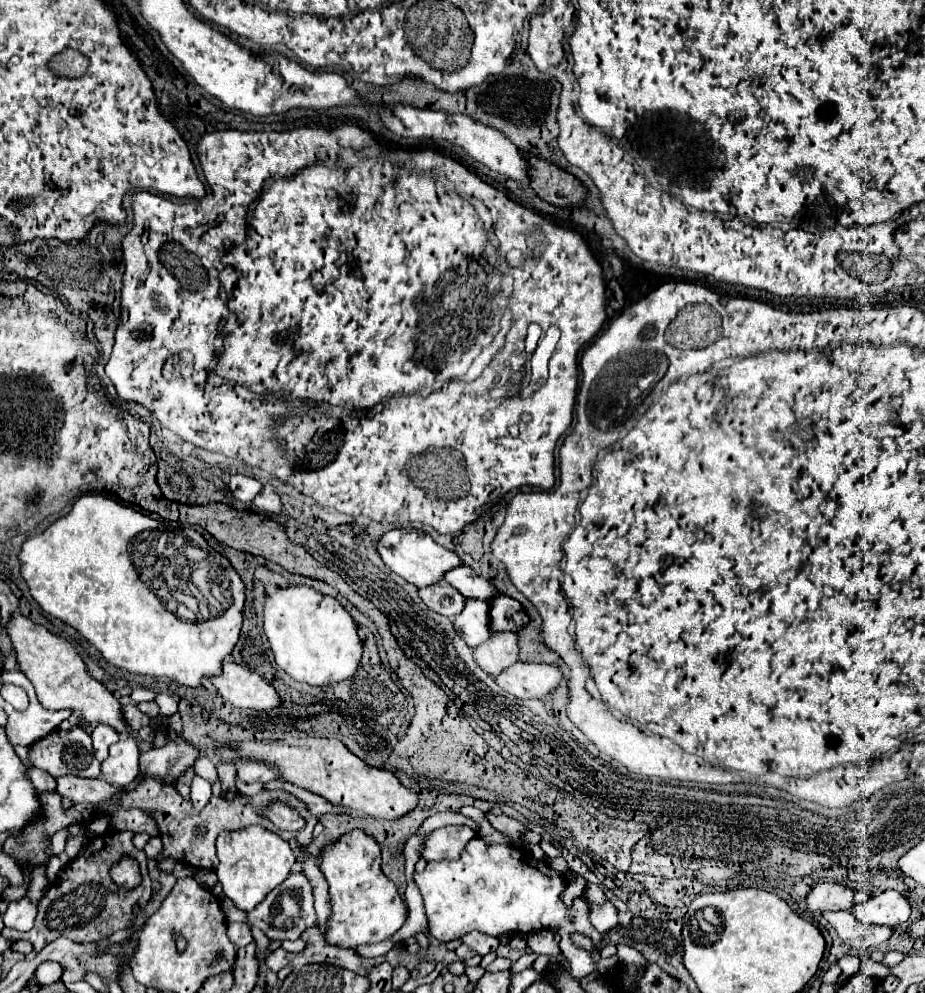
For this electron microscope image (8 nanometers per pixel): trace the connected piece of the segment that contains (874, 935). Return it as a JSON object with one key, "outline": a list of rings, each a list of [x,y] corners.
{"outline":[[[851,910],[823,912],[823,918],[835,928],[835,932],[843,940],[843,944],[847,944],[849,948],[855,948],[855,950],[875,948],[875,946],[883,944],[885,940],[889,940],[893,934],[891,928],[863,924],[861,920],[857,920],[853,916]]]}

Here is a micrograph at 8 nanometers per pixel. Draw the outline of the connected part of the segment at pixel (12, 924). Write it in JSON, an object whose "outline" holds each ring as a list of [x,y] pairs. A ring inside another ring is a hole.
{"outline":[[[23,896],[21,900],[15,900],[9,904],[7,912],[3,914],[3,922],[9,928],[27,932],[33,926],[35,914],[37,914],[37,904],[33,904],[29,896]]]}

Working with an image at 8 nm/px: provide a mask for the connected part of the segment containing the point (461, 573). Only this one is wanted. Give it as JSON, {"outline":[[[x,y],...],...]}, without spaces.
{"outline":[[[469,566],[453,568],[451,572],[447,572],[447,576],[443,576],[443,580],[445,580],[449,586],[453,586],[459,594],[463,594],[465,598],[491,600],[493,596],[499,594],[493,584],[489,584],[485,578],[477,576]]]}

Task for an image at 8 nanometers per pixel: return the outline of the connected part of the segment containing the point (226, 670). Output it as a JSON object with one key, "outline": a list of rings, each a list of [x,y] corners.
{"outline":[[[229,656],[221,664],[221,674],[209,680],[217,692],[237,708],[269,710],[279,706],[279,694],[259,674],[235,664]]]}

